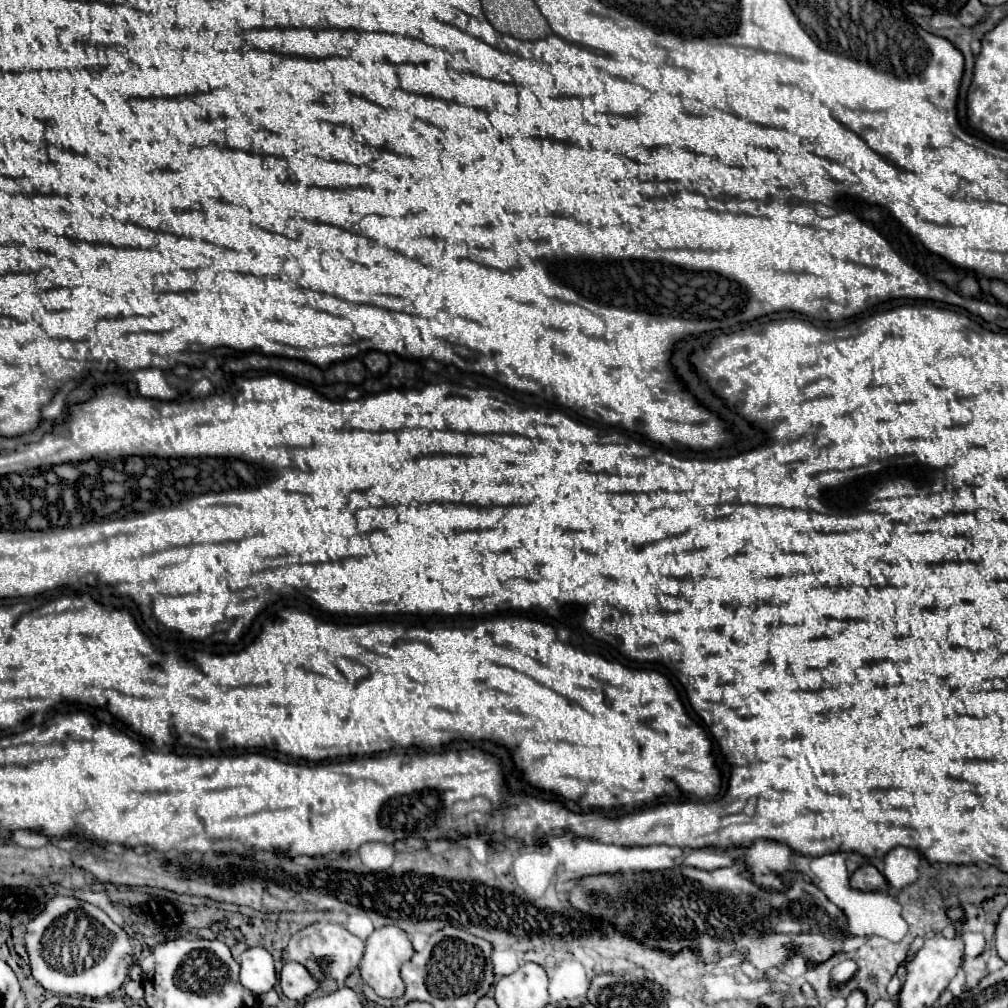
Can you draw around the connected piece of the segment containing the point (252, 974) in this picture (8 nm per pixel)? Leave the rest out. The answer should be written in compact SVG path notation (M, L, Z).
M252 947L240 955L240 983L254 995L268 993L278 977L272 955L262 947Z

